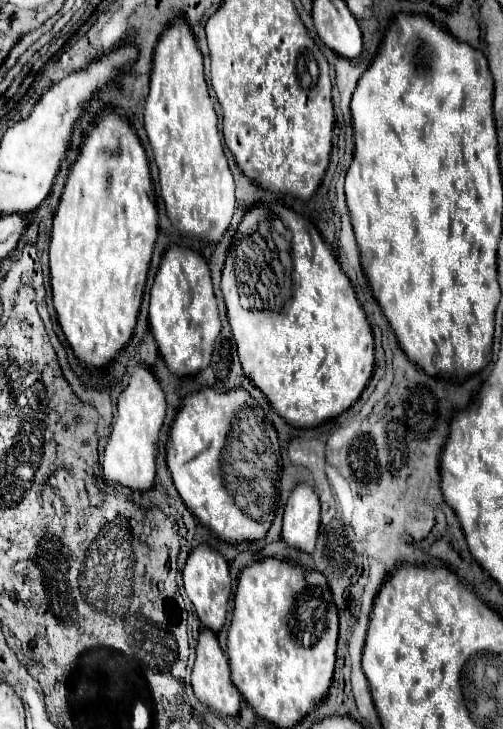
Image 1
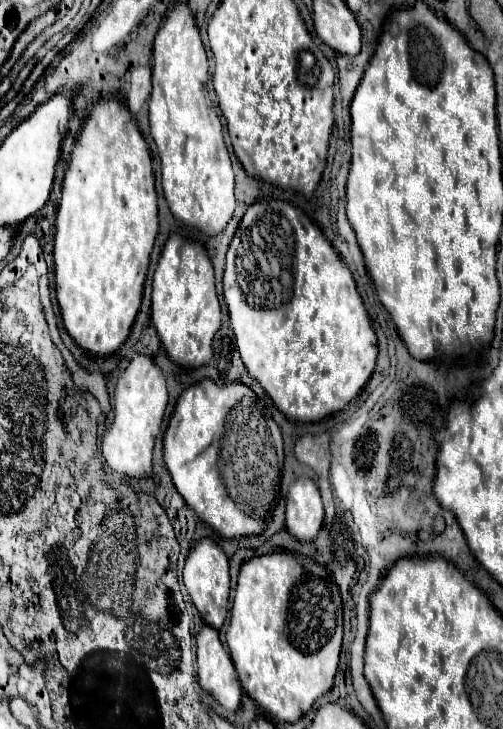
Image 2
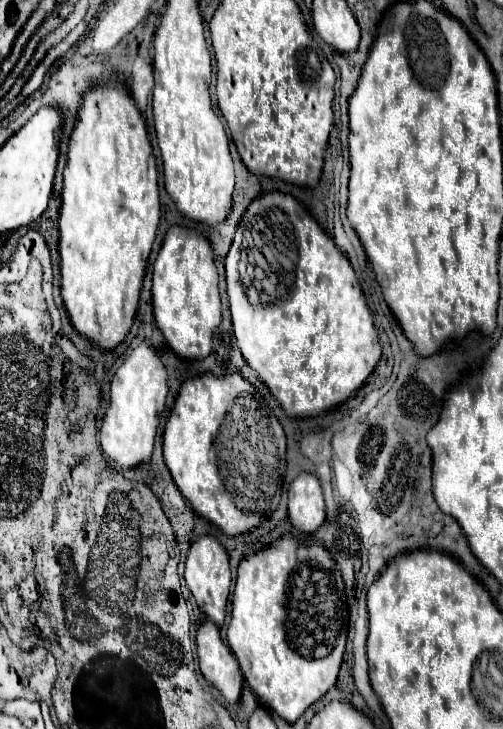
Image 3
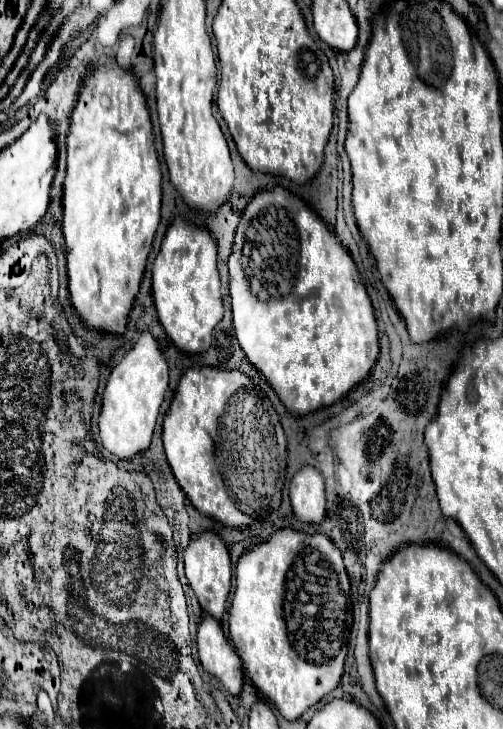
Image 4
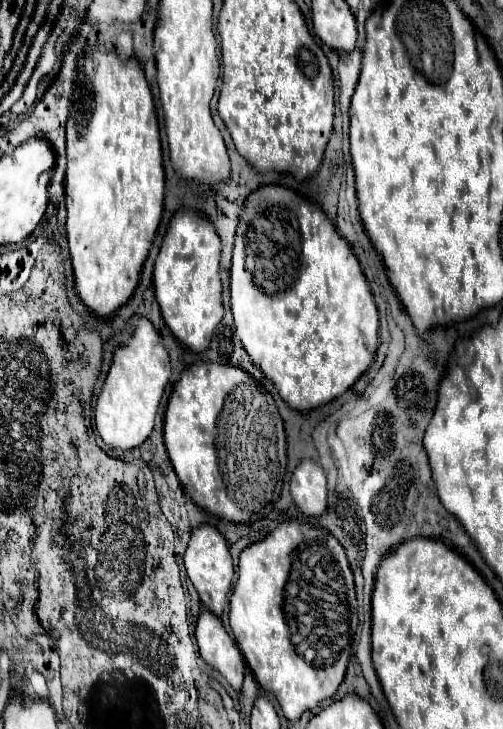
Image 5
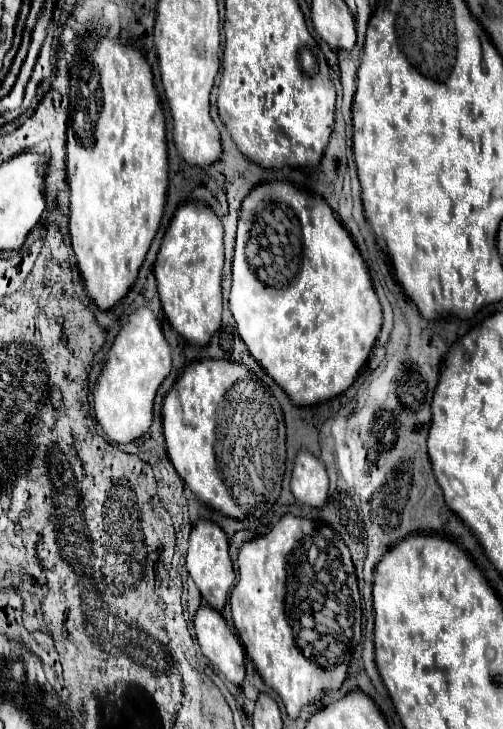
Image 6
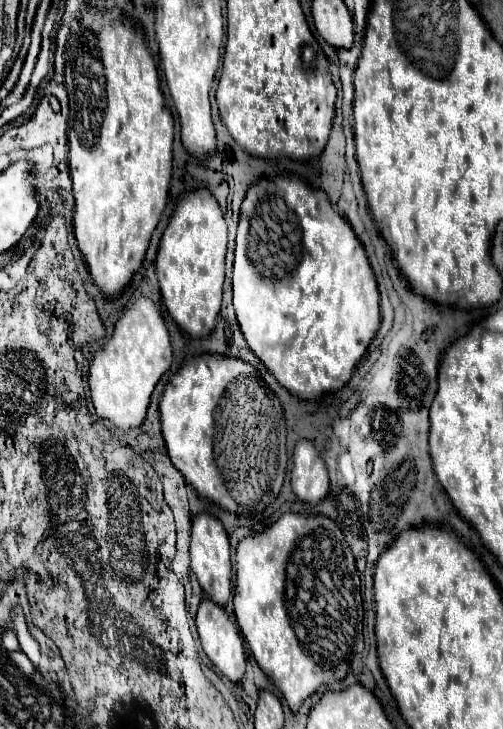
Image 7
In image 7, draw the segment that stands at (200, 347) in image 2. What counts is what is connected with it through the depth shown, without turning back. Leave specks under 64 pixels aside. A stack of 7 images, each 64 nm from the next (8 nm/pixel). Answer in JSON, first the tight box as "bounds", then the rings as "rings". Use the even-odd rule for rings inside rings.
{"bounds":[156,190,226,338],"rings":[[[208,190],[184,194],[160,240],[156,276],[168,314],[192,338],[208,338],[216,328],[216,318],[222,308],[226,242],[226,222],[214,196]]]}

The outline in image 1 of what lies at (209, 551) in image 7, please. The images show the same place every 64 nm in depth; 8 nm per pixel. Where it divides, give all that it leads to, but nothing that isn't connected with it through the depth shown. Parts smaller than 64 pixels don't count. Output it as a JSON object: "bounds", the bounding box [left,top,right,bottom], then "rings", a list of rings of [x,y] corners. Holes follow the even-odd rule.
{"bounds":[182,544,230,632],"rings":[[[202,544],[190,552],[182,576],[184,576],[186,596],[192,602],[194,610],[200,618],[200,624],[212,632],[218,632],[226,622],[226,610],[228,610],[228,600],[230,600],[228,562],[224,560],[224,556],[218,550]]]}

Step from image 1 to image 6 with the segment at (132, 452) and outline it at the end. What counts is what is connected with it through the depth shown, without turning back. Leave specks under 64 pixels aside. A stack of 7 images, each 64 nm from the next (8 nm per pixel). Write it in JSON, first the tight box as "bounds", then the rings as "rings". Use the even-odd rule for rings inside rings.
{"bounds":[94,308,172,444],"rings":[[[140,308],[116,336],[94,390],[94,414],[110,444],[128,444],[142,438],[154,418],[154,398],[172,370],[170,346],[150,308]]]}

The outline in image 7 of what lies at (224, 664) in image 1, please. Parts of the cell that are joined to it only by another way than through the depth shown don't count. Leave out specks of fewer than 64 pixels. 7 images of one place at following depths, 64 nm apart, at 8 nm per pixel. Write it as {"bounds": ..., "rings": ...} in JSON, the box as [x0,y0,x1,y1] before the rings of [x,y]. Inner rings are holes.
{"bounds":[196,600,246,682],"rings":[[[204,600],[196,612],[196,628],[202,650],[212,664],[232,682],[240,682],[246,670],[244,640],[236,624],[226,616],[224,608]]]}

